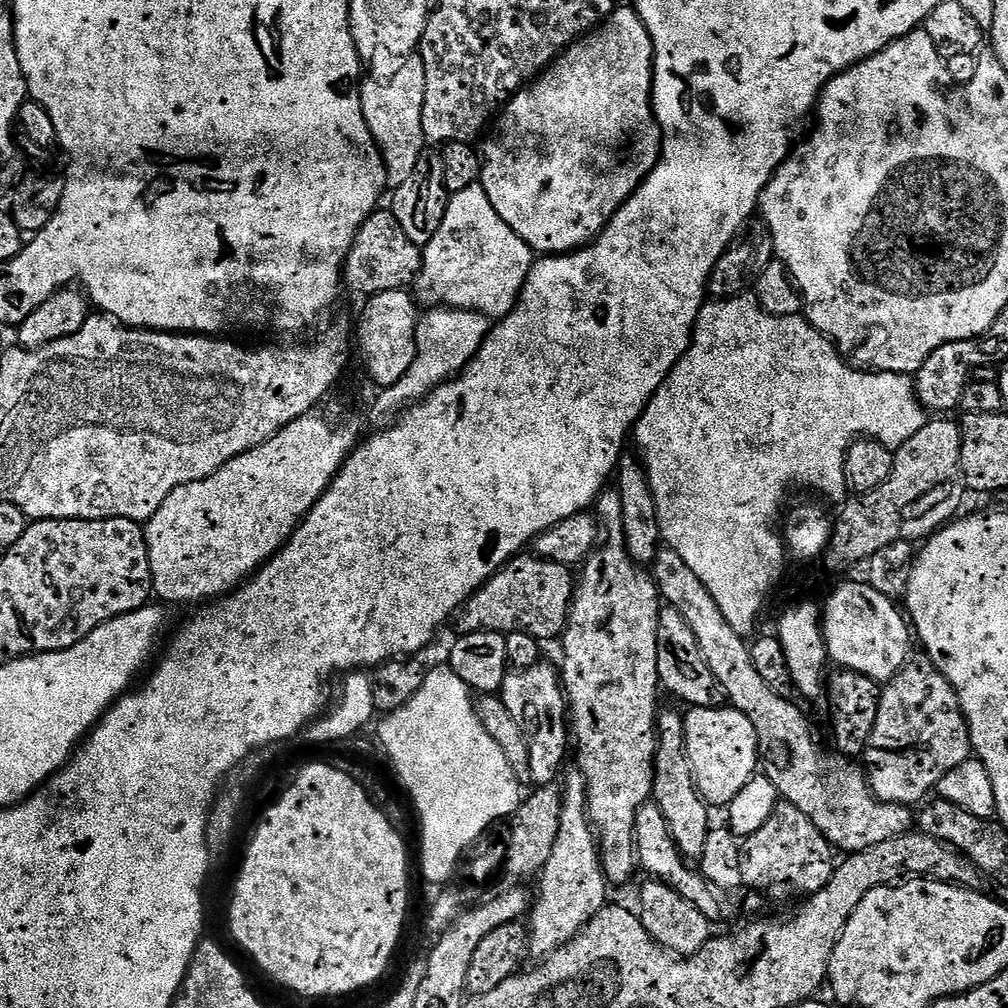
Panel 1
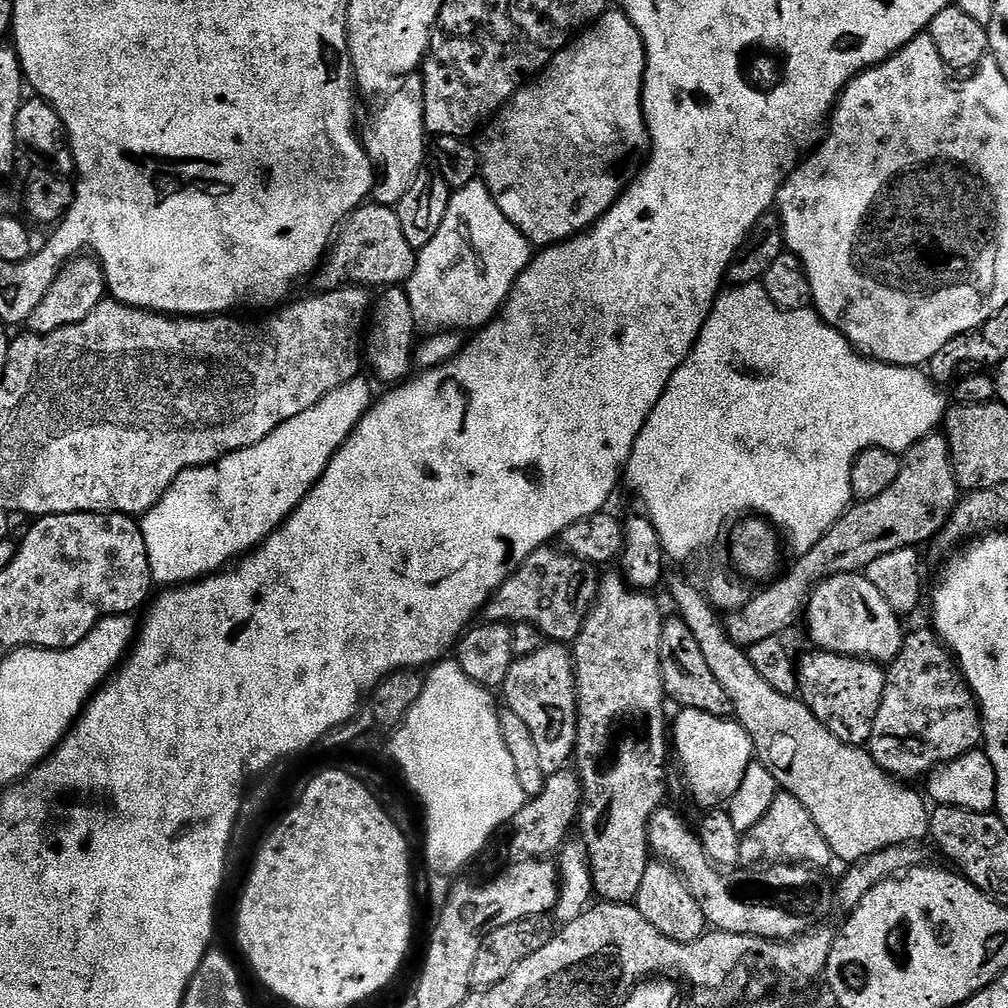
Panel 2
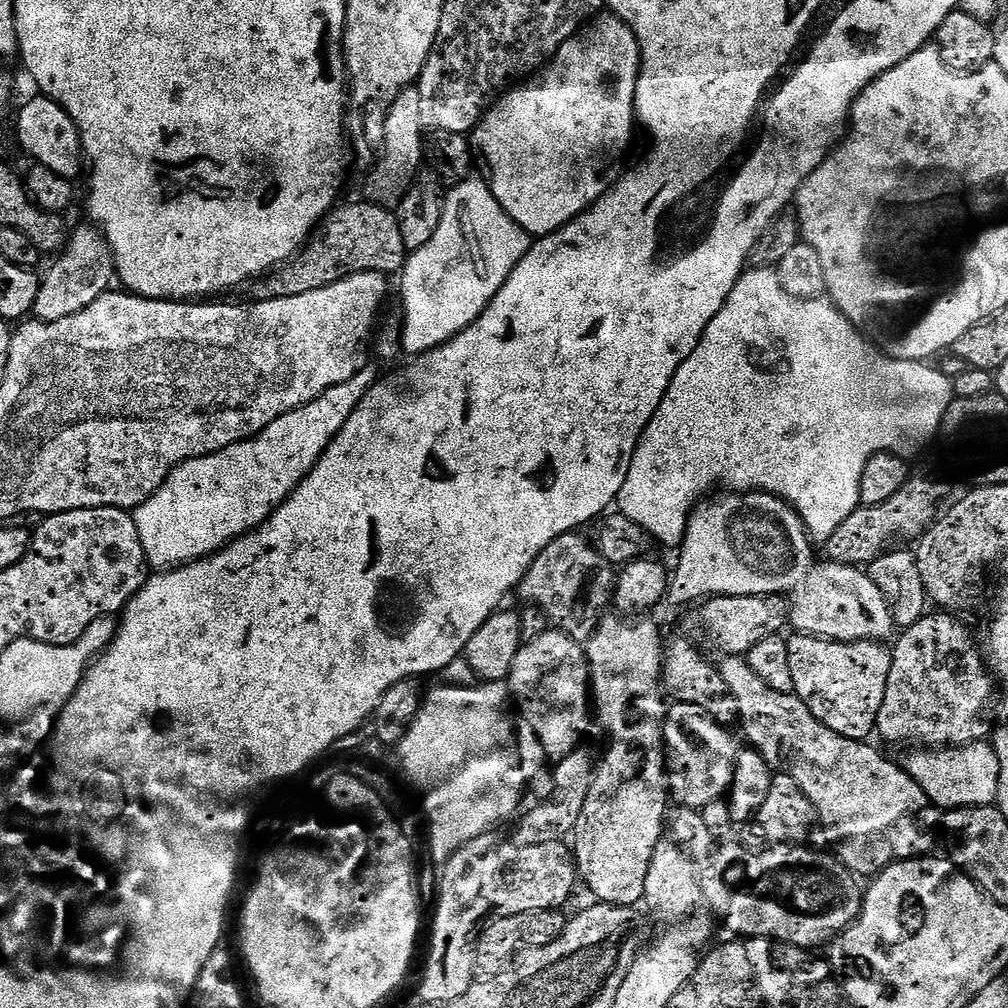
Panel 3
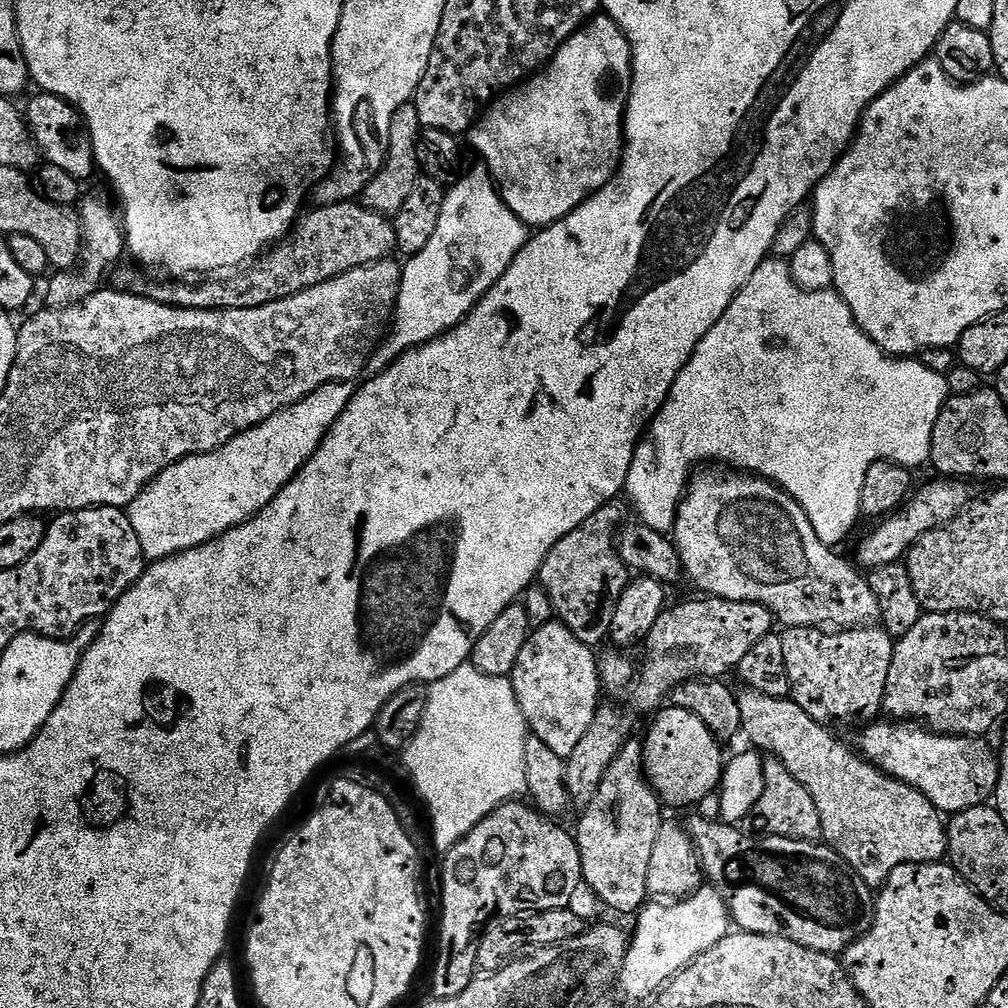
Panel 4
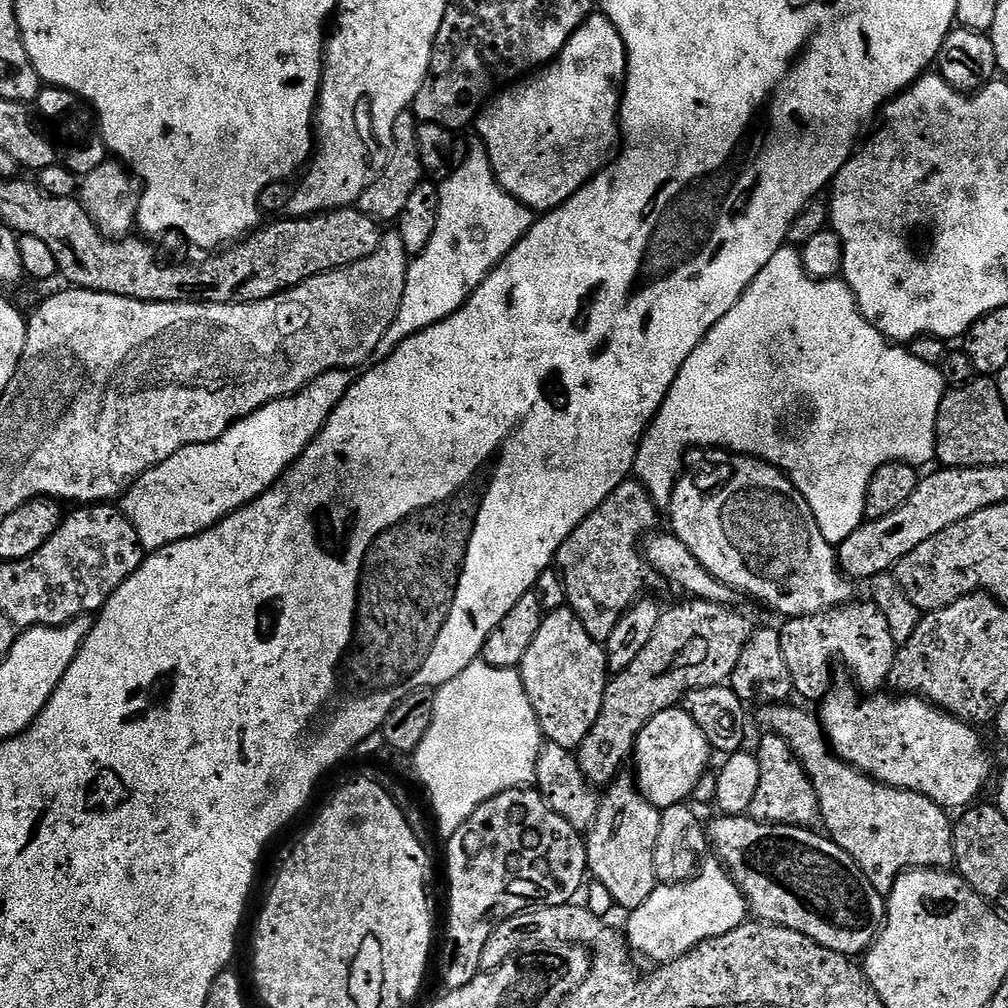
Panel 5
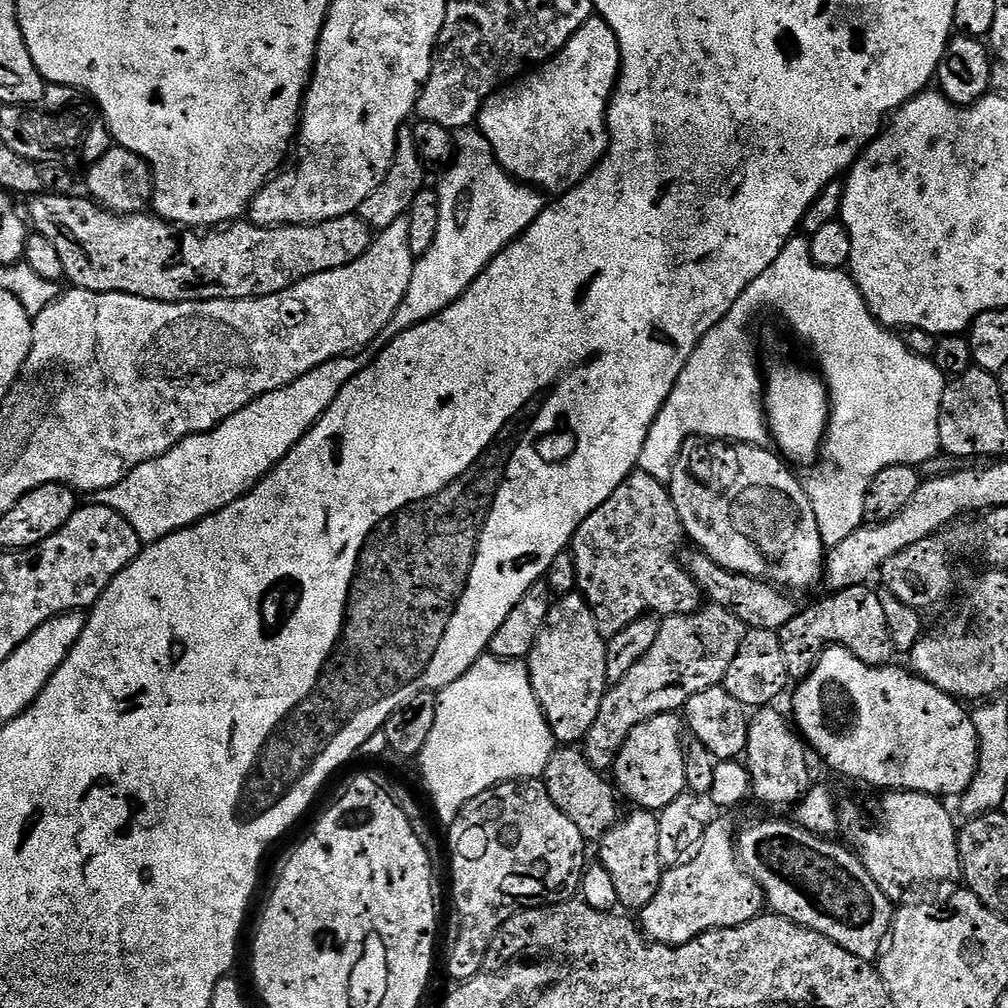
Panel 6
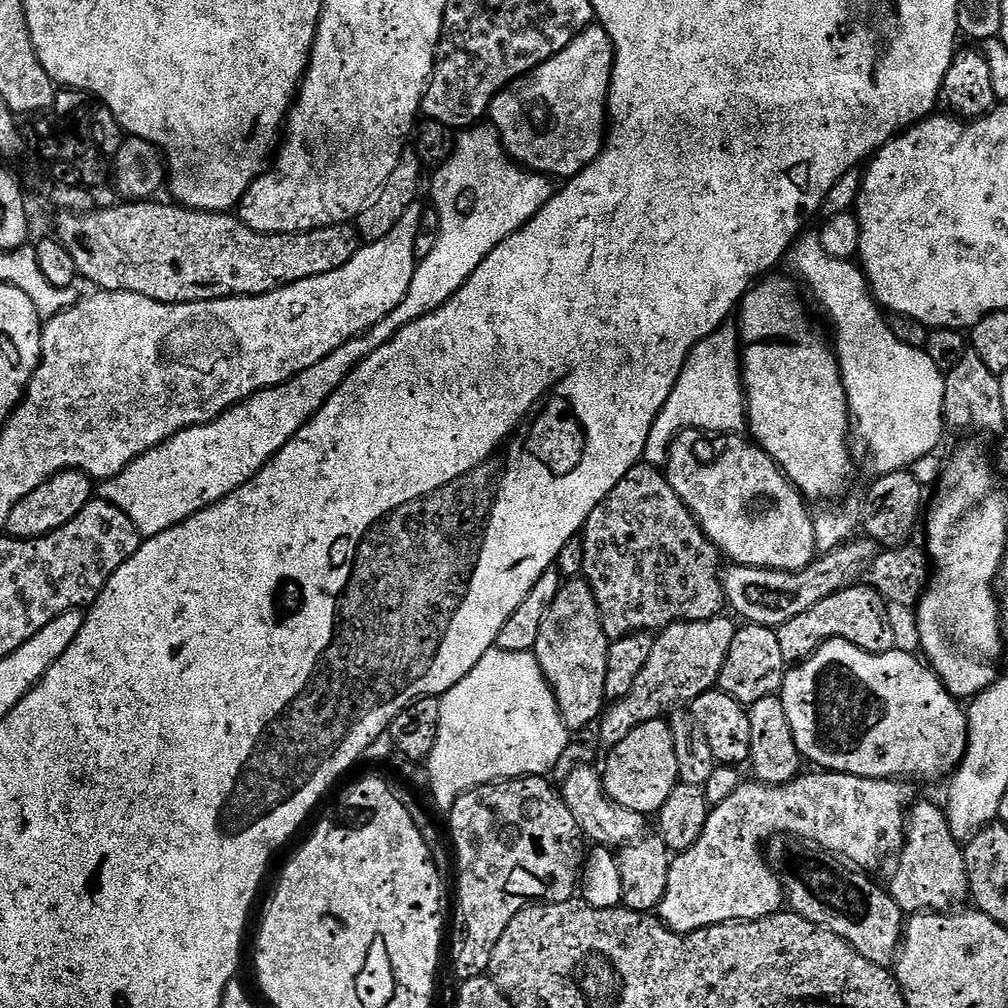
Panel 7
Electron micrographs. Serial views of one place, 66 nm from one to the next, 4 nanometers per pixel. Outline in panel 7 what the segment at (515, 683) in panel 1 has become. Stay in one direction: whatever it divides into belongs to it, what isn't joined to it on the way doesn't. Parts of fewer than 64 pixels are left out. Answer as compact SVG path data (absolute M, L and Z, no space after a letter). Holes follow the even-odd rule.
M583 578L564 580L558 590L558 598L554 598L554 606L550 606L550 611L542 621L542 631L538 633L534 651L538 666L542 666L542 674L548 679L548 685L556 695L556 705L562 722L569 730L584 728L587 724L595 725L606 707L604 691L609 643L607 634L602 630L598 602L594 602L594 590L590 590L588 581Z

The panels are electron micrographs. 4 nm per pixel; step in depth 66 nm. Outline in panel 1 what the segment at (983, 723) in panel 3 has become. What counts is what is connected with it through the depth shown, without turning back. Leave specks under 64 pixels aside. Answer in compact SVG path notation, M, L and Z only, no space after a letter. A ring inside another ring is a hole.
M909 659L901 672L880 688L878 718L874 718L874 730L862 757L872 793L887 804L919 805L927 792L935 793L939 789L942 778L946 778L950 770L962 766L962 762L973 755L970 730L964 712L960 709L958 694L948 679L932 665L931 660L916 659Z

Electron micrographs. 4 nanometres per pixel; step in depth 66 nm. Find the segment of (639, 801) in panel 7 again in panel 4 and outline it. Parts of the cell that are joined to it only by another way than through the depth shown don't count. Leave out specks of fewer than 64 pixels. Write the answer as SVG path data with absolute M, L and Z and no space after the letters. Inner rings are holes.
M664 706L655 713L654 719L656 721L648 728L648 738L642 742L644 774L665 805L691 809L720 787L720 775L726 763L721 741L708 729L706 722L694 718L690 710Z

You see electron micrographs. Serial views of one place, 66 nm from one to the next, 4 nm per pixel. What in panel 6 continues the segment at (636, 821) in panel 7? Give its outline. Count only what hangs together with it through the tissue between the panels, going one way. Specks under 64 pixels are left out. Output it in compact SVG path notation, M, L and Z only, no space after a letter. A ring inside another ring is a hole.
M557 747L552 753L542 779L554 806L558 806L558 810L562 810L562 814L566 814L566 818L570 818L574 826L578 826L585 841L599 842L621 819L622 811L620 812L619 806L616 805L617 793L609 777L592 768L579 747Z

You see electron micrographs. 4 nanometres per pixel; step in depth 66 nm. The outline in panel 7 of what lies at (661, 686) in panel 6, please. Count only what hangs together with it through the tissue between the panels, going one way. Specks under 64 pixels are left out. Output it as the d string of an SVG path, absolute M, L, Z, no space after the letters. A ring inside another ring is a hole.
M721 614L702 622L678 620L668 628L660 629L654 650L650 650L650 659L638 674L634 686L630 686L630 694L609 703L598 721L600 740L605 749L618 746L630 730L638 730L638 726L646 722L667 717L677 706L687 705L698 698L698 694L713 691L719 685L722 666L726 666L726 654L730 654L738 627L735 619L727 620L726 617Z

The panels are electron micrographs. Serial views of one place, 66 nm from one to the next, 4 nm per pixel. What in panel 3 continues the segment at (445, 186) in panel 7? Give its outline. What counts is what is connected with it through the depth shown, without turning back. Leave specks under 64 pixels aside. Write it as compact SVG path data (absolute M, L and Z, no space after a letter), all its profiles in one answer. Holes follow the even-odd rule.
M469 178L464 180L449 191L452 193L447 193L447 195L444 196L442 218L440 219L438 230L434 230L434 238L430 238L430 242L426 242L426 246L422 246L417 252L411 253L408 257L408 261L404 264L403 272L399 273L400 300L404 303L401 346L405 357L408 355L408 358L415 358L422 355L423 352L434 350L438 346L442 346L447 340L453 340L462 330L466 330L466 326L470 326L487 310L490 306L490 302L494 298L494 294L498 294L498 290L502 290L506 278L510 278L510 274L514 274L514 266L518 266L518 262L522 262L522 258L528 253L529 248L531 248L534 243L533 237L529 236L526 230L522 230L522 226L518 226L518 222L514 222L510 218L510 214L506 214L506 210L502 210L502 206L494 198L494 194L490 190L487 179L476 179L477 178ZM369 362L364 365L354 378L346 378L346 382L338 382L338 386L330 386L314 402L302 405L298 410L282 414L266 430L249 440L226 446L209 456L194 458L178 465L162 482L162 486L146 502L135 508L138 538L142 538L142 548L147 555L148 564L154 570L167 570L182 564L193 564L204 556L213 556L218 549L254 531L274 514L282 502L290 498L290 494L310 474L310 470L322 458L322 454L334 442L334 438L346 426L346 418L354 414L354 406L366 398L366 394L381 379L382 372Z

